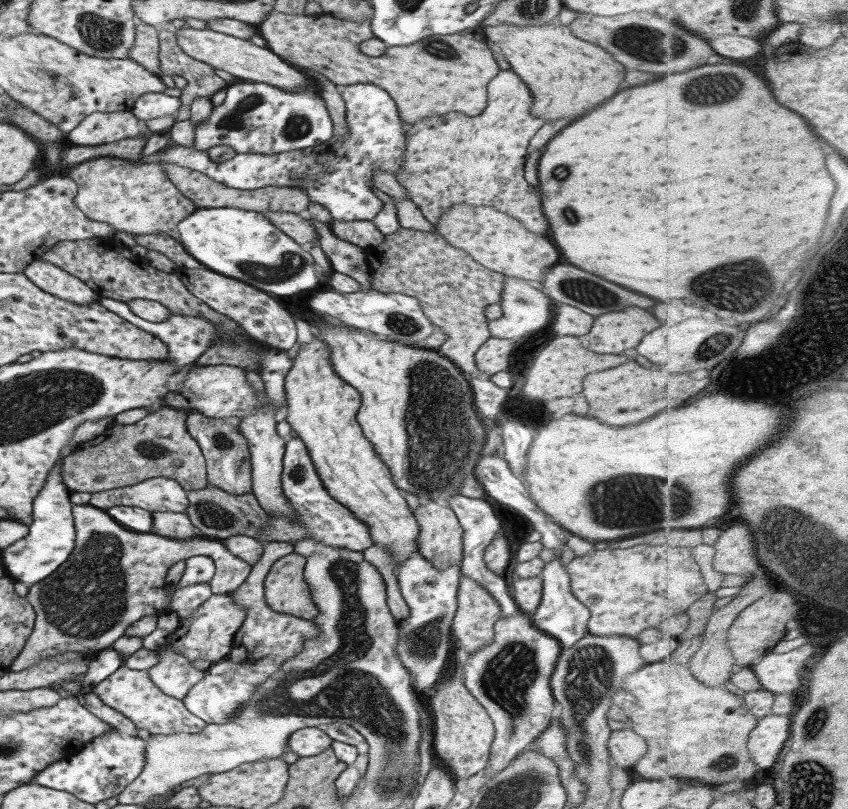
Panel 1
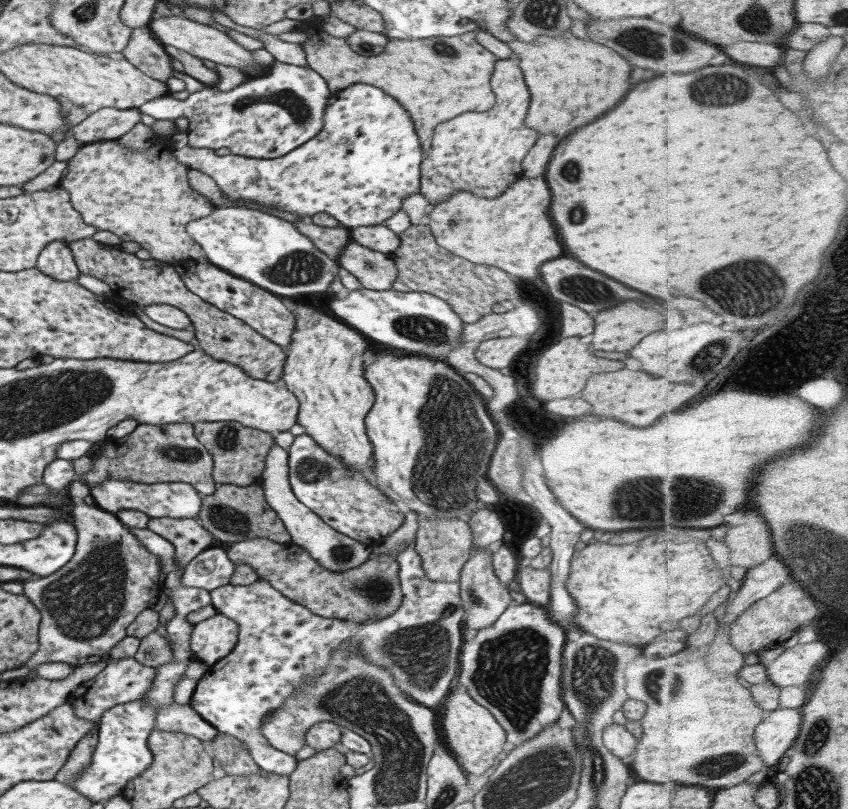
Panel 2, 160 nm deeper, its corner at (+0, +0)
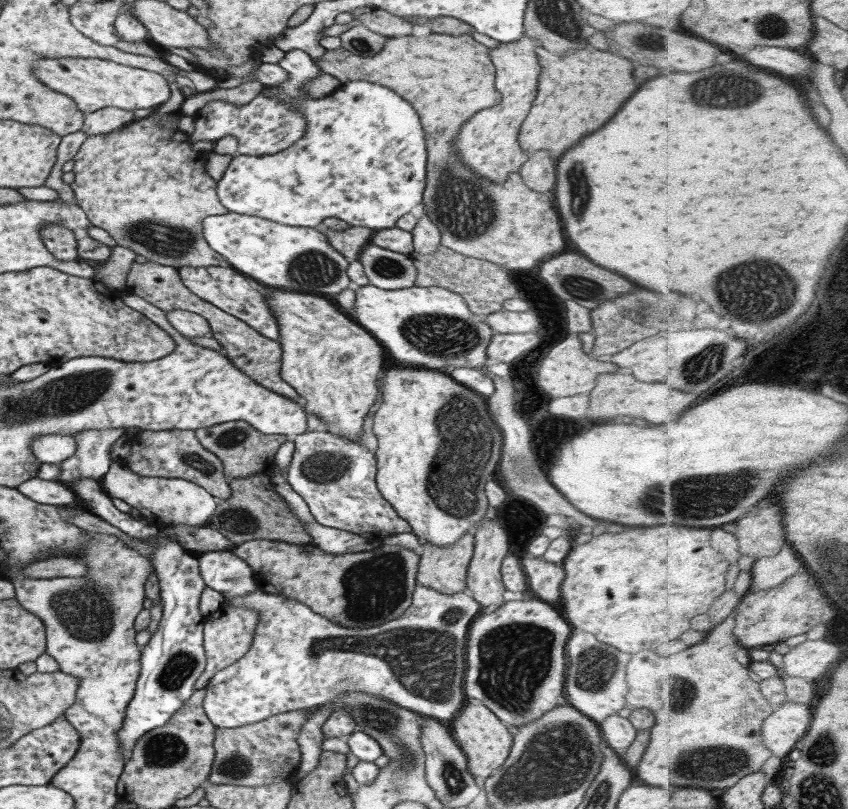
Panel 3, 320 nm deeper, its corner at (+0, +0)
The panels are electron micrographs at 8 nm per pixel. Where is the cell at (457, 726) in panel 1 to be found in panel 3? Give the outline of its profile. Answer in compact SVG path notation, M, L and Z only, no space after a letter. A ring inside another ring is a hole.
M475 699L467 700L463 702L461 705L461 709L459 709L459 713L457 716L451 720L452 724L452 737L455 742L457 742L461 752L465 755L466 758L466 768L469 774L473 777L481 777L487 779L497 768L503 765L507 755L509 754L509 750L511 749L512 744L512 730L505 726L501 721L499 721L489 709L485 706L482 706L479 701Z

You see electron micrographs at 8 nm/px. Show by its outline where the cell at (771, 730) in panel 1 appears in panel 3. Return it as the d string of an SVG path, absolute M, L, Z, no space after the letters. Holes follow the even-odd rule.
M787 700L763 724L762 734L767 748L779 759L791 756L795 744L809 732L811 720L811 704L797 704Z

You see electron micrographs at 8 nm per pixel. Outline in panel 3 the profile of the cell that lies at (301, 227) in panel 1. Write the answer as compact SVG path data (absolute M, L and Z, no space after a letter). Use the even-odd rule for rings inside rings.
M348 227L341 231L321 228L319 230L327 238L329 246L333 247L335 252L339 252L348 264L357 260L360 249L368 245L373 232L373 230L363 227Z

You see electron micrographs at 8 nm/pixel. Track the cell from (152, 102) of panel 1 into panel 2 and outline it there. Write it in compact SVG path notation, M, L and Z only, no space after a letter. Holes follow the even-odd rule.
M274 60L266 74L263 74L262 76L253 76L251 78L247 78L243 81L243 83L240 83L229 91L219 91L217 88L215 88L215 86L205 86L197 92L188 93L188 95L183 100L179 100L175 97L170 97L168 94L165 94L159 98L148 100L145 104L142 104L138 110L140 114L147 114L147 116L152 116L155 120L172 121L174 118L186 118L188 120L186 136L187 144L191 148L209 148L212 151L217 150L217 148L229 148L230 153L237 156L246 156L256 159L274 159L275 157L286 155L287 152L291 152L291 150L296 149L300 144L306 143L307 140L318 134L318 132L322 129L323 108L330 95L331 92L329 92L324 78L321 78L317 72L309 69L308 66L305 68Z

